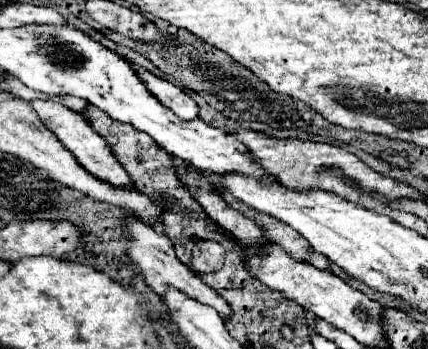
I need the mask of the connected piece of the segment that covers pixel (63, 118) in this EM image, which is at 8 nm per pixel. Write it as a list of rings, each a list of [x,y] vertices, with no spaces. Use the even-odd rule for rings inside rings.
[[[31,100],[29,104],[31,104],[33,110],[37,112],[39,120],[41,120],[51,132],[55,132],[55,134],[61,138],[63,146],[65,146],[67,150],[71,150],[71,154],[77,158],[77,162],[79,162],[85,170],[89,170],[93,176],[97,176],[97,178],[101,178],[101,180],[105,180],[105,182],[113,182],[115,186],[133,186],[129,174],[127,174],[127,172],[123,170],[123,166],[115,160],[115,156],[113,156],[111,148],[107,146],[107,142],[103,142],[103,138],[101,138],[77,112],[69,110],[67,106],[63,106],[63,104],[59,104],[59,102]]]

